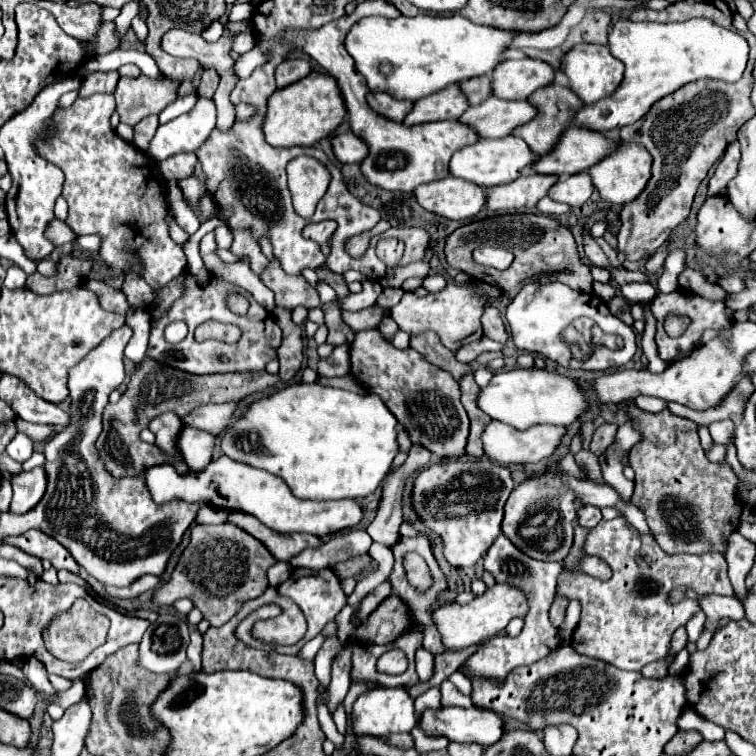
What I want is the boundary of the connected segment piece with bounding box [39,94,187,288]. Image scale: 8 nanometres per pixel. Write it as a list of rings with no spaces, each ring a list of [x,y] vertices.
[[[113,94],[77,98],[69,108],[57,108],[51,116],[51,120],[57,120],[55,134],[39,146],[39,154],[65,174],[69,228],[77,236],[103,236],[99,256],[105,260],[113,276],[129,274],[127,254],[123,252],[123,248],[129,248],[129,256],[141,260],[147,284],[159,288],[183,272],[187,260],[183,258],[181,246],[175,244],[167,232],[165,214],[169,212],[169,202],[165,180],[159,176],[155,162],[111,130],[109,118],[113,108]]]

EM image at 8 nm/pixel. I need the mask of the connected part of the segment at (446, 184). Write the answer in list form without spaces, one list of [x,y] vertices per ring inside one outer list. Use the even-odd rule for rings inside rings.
[[[451,176],[417,186],[413,190],[413,196],[425,210],[445,216],[449,220],[471,218],[485,204],[483,188]]]

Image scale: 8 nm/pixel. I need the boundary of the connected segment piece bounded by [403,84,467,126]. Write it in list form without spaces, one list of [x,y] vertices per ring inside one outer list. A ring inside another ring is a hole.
[[[447,86],[435,94],[429,94],[427,98],[421,98],[419,102],[413,102],[413,110],[405,116],[405,126],[435,122],[435,120],[455,120],[459,114],[467,110],[467,100],[463,98],[463,92],[459,86]]]

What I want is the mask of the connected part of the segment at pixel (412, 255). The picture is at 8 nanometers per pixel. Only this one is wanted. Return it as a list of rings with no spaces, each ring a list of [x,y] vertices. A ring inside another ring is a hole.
[[[409,228],[409,230],[401,230],[401,240],[405,242],[405,252],[399,266],[407,266],[423,258],[423,252],[429,244],[429,234],[421,228]]]

